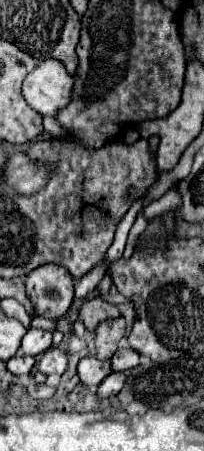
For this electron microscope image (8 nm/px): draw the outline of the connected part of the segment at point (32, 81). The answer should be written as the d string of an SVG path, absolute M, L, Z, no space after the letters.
M56 59L42 61L22 85L24 99L32 109L42 115L56 115L72 97L74 77L66 73L66 67Z

